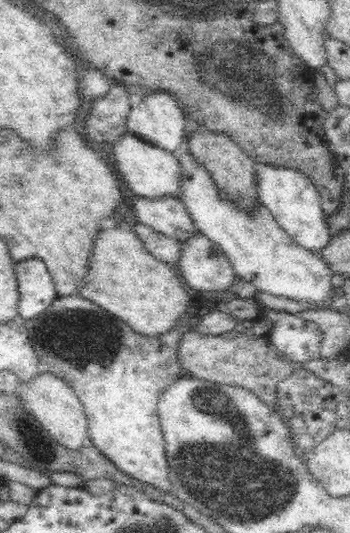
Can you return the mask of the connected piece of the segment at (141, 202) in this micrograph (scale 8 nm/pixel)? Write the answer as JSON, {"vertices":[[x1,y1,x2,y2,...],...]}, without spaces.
{"vertices":[[134,197,132,201,134,201,134,217,142,225,148,225,150,229,176,241,186,241,196,235,202,237,200,229,196,227,194,219,188,215,180,199,164,197,152,201,144,197]]}

